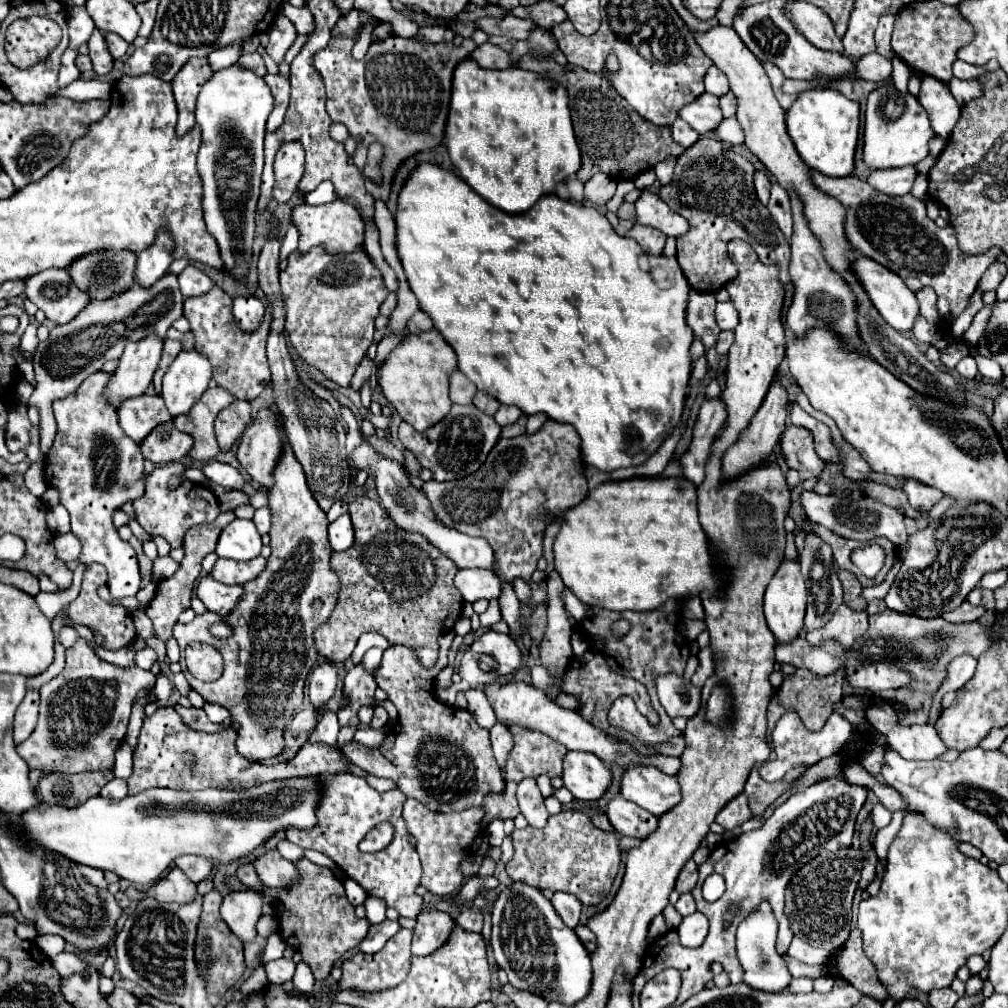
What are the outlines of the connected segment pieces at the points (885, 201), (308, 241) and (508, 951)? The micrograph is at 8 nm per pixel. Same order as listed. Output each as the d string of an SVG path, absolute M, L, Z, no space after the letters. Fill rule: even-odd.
M817 171L811 173L811 179L815 181L815 187L839 199L847 209L845 231L851 245L861 255L871 257L873 261L877 261L879 265L887 267L889 271L901 277L917 277L923 285L931 287L937 293L937 307L943 319L941 323L945 323L945 327L949 327L953 319L967 307L969 297L975 293L981 275L1001 253L995 247L985 255L977 255L975 263L963 263L965 255L957 247L955 231L951 227L939 229L927 217L927 203L931 201L929 195L925 195L923 199L915 199L913 195L893 197L893 215L891 215L891 197L875 191L873 187L869 187L867 181L861 181L857 177L829 179L827 175L819 175ZM923 207L925 207L925 231L923 231Z
M325 203L325 205L299 205L293 209L293 223L299 227L299 251L307 253L311 247L325 247L329 253L351 253L363 245L363 217L349 203Z
M511 883L493 905L491 949L497 967L501 967L515 989L529 991L545 1001L557 1001L575 1007L591 991L591 959L573 929L567 929L553 911L549 899L535 887Z

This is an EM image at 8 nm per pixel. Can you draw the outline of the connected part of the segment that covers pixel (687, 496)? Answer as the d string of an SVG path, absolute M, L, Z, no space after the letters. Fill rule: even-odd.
M633 477L623 481L607 481L599 487L591 489L583 503L571 507L565 511L565 515L553 515L561 517L559 533L553 541L553 555L555 555L555 571L561 575L563 583L577 595L579 601L585 605L597 605L609 611L653 611L659 605L663 605L669 597L695 597L701 591L719 591L723 587L723 581L719 581L719 573L713 567L713 557L709 551L709 543L705 537L705 531L701 531L699 519L697 519L697 489L687 479L665 479L665 477Z

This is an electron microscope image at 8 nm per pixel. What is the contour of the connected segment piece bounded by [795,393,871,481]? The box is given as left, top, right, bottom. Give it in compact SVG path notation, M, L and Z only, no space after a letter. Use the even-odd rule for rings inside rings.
M799 393L797 395L797 399L795 399L799 405L801 405L801 409L805 409L811 417L815 417L815 419L819 419L819 421L823 421L825 425L829 425L829 429L831 429L831 433L833 433L833 439L835 439L835 443L841 447L841 467L843 467L843 473L845 473L845 477L849 477L849 479L853 479L853 481L865 481L867 479L867 475L869 475L869 465L863 461L863 457L847 443L847 441L843 441L841 439L841 433L839 433L839 429L837 429L837 425L835 425L835 421L829 417L829 415L825 415L825 413L821 413L821 411L817 411L817 409L813 409L811 407L811 403L807 401L807 397L803 395L803 393Z

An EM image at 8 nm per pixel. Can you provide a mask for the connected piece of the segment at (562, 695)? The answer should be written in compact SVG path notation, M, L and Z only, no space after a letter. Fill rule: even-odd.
M563 690L559 692L559 697L556 698L556 703L565 709L577 710L579 701L576 697L565 693Z

